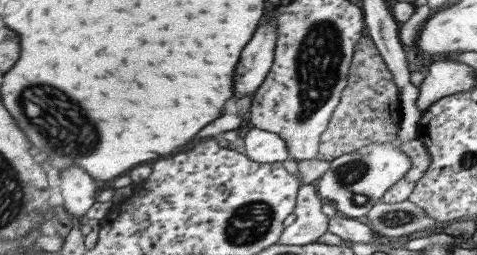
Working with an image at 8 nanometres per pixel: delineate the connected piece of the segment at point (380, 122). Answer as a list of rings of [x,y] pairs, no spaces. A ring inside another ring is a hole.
[[[370,36],[356,46],[350,78],[342,100],[334,111],[330,125],[323,132],[318,159],[333,161],[345,154],[355,153],[375,143],[398,142],[402,123],[402,105],[394,73],[386,64],[378,46]]]

